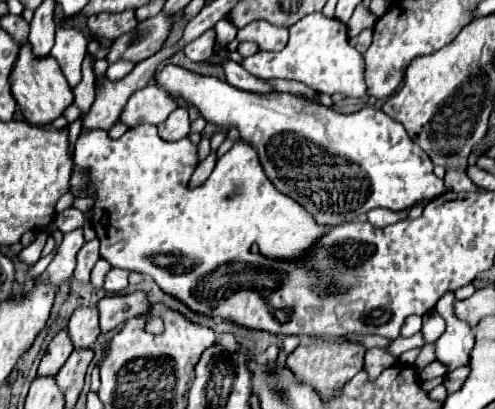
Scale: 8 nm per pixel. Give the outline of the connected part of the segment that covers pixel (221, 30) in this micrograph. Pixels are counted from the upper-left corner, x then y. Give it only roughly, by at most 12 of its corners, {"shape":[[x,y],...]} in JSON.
{"shape":[[228,19],[218,21],[214,31],[220,41],[220,57],[224,45],[236,37],[236,27]]}

